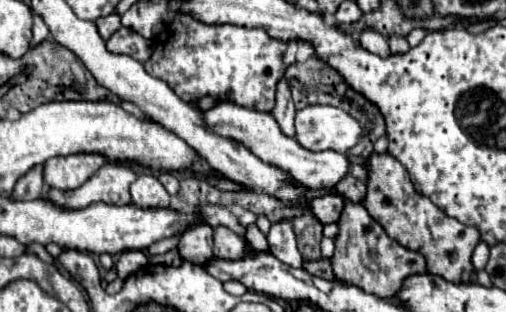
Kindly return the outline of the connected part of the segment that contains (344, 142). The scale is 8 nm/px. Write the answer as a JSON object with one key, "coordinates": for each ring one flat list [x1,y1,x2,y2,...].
{"coordinates":[[311,105,297,110,295,129,297,143,311,151,333,149,347,153,365,135,363,125,355,117,331,105]]}

